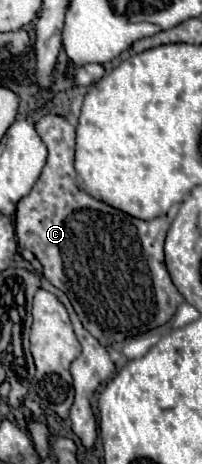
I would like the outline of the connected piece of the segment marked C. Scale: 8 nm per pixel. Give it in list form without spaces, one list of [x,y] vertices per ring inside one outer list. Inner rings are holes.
[[[46,114],[36,122],[36,130],[48,148],[48,160],[30,194],[26,194],[18,202],[18,246],[30,250],[42,262],[44,278],[70,298],[84,328],[104,346],[112,346],[114,342],[146,334],[148,330],[166,324],[176,312],[176,308],[184,302],[182,294],[176,288],[172,296],[172,280],[164,264],[164,238],[170,226],[170,218],[158,216],[144,222],[92,198],[76,182],[74,126],[58,114]]]

